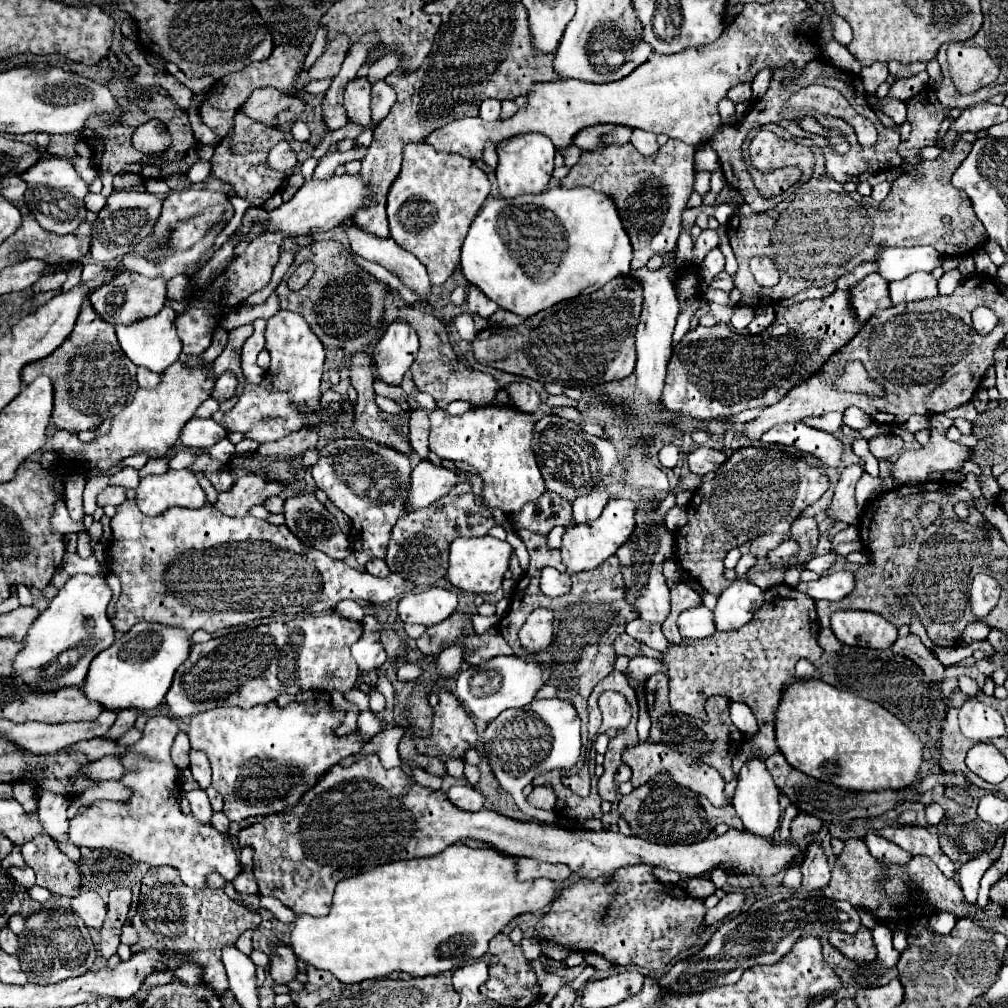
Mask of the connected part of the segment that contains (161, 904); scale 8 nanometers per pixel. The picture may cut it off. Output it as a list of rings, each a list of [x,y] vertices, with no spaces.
[[[171,866],[149,868],[149,872],[143,876],[139,906],[133,916],[139,942],[131,946],[131,952],[163,948],[177,954],[193,954],[193,962],[205,968],[205,982],[215,990],[215,994],[223,994],[223,990],[227,990],[227,976],[221,962],[221,950],[227,944],[235,944],[245,930],[257,928],[259,924],[259,914],[249,912],[231,900],[223,890],[189,888],[179,880],[179,872],[175,872]]]

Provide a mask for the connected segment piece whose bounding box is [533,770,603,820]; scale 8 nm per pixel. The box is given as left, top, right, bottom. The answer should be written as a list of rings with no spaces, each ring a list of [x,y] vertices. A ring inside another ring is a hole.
[[[594,770],[591,771],[591,790],[587,798],[581,798],[577,794],[573,794],[569,788],[563,786],[561,782],[561,774],[559,772],[545,772],[545,774],[539,774],[535,780],[533,780],[533,786],[539,786],[539,784],[547,784],[551,782],[555,792],[557,792],[557,808],[555,812],[557,814],[563,814],[567,818],[575,818],[575,820],[587,820],[587,818],[601,818],[603,812],[601,812],[601,796],[597,792],[597,776]]]

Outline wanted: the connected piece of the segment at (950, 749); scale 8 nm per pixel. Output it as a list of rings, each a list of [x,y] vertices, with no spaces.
[[[953,690],[949,696],[949,708],[947,708],[947,720],[945,720],[945,730],[941,734],[941,768],[943,772],[963,772],[975,786],[991,790],[991,784],[975,776],[967,766],[965,766],[965,754],[971,748],[971,740],[967,740],[957,722],[957,712],[959,708],[967,702],[967,694],[961,690]]]

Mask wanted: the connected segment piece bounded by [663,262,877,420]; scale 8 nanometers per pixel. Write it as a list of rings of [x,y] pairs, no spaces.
[[[863,262],[837,280],[837,290],[831,296],[823,300],[805,300],[791,308],[779,308],[775,322],[761,336],[735,332],[729,324],[719,324],[713,328],[697,326],[695,330],[689,330],[681,338],[681,342],[673,346],[673,356],[667,364],[663,388],[665,406],[677,414],[689,414],[693,418],[711,420],[725,418],[729,414],[739,414],[747,408],[771,406],[779,402],[799,380],[803,380],[803,376],[811,376],[811,372],[817,372],[835,350],[843,348],[843,344],[847,344],[847,340],[851,340],[851,336],[859,332],[861,324],[855,320],[845,294],[855,282],[863,280],[871,272],[877,272],[875,264]]]

